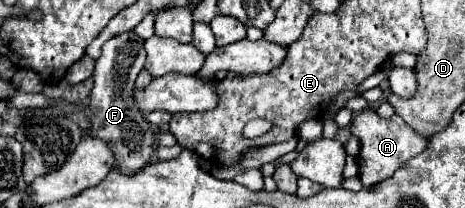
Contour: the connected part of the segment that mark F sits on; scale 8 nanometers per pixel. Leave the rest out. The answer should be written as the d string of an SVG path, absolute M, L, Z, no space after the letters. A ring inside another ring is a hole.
M125 31L113 39L109 39L103 49L101 57L95 63L95 87L89 95L89 117L93 131L91 135L97 135L99 139L109 139L113 147L117 147L117 167L119 171L137 171L137 167L145 167L145 163L153 161L153 133L151 123L145 121L145 117L137 111L131 91L135 85L135 79L139 71L145 65L145 49L143 39L135 31Z

